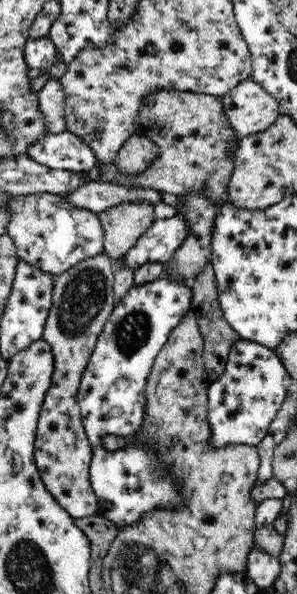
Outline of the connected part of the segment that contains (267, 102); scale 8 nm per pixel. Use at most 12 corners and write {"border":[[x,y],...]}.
{"border":[[246,79],[220,96],[239,139],[264,132],[279,102]]}

